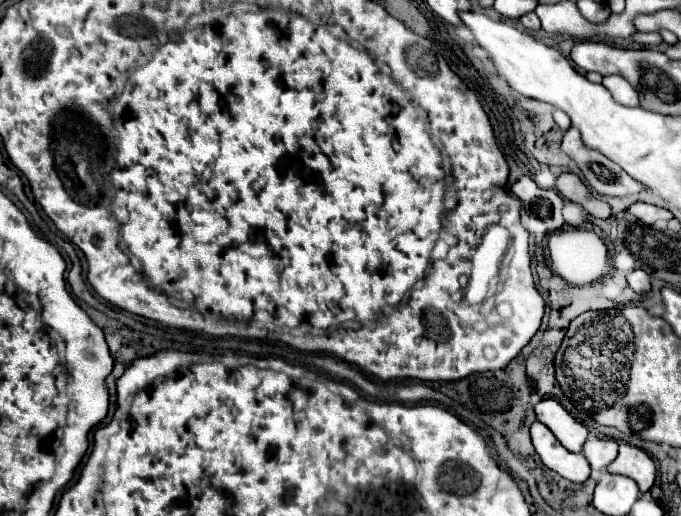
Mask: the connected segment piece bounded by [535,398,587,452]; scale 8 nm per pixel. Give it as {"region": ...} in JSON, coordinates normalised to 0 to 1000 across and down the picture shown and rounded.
{"region":[[[794,775],[786,787],[786,802],[789,814],[800,822],[836,876],[853,876],[862,849],[862,829],[850,822],[818,775]]]}

